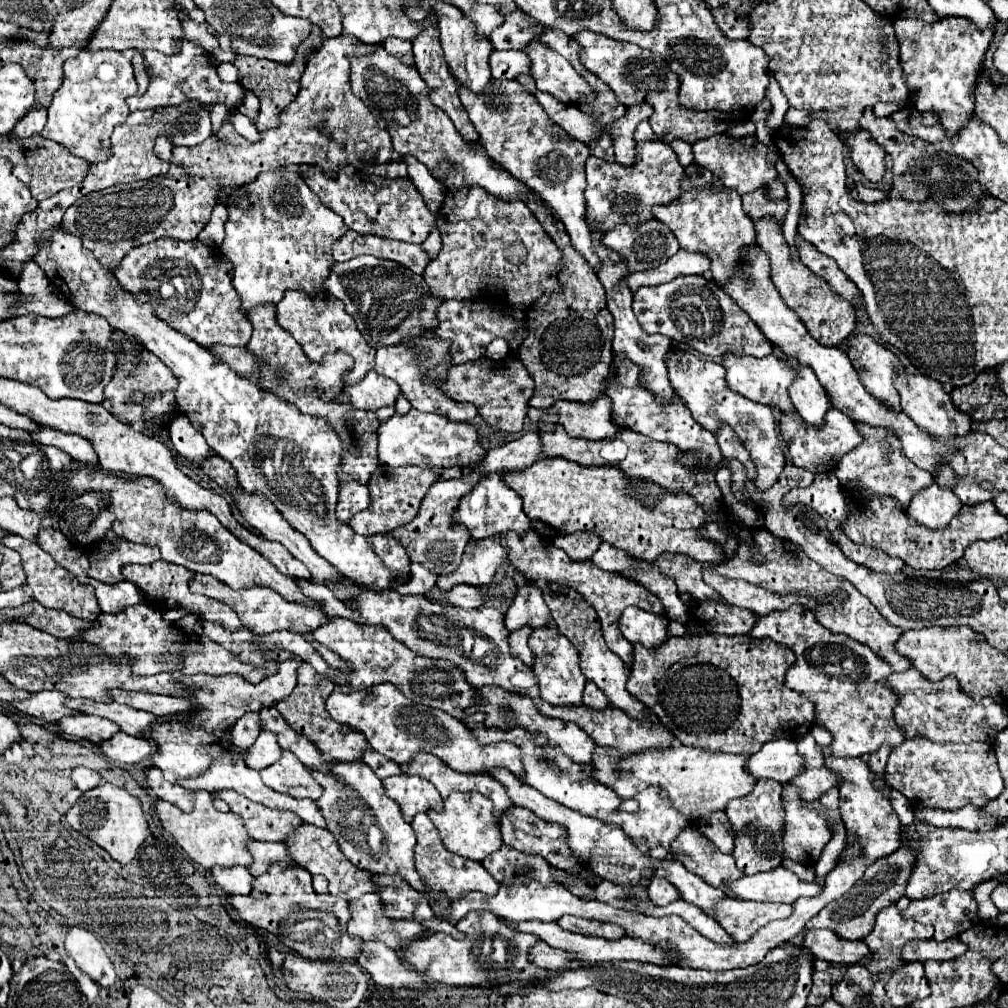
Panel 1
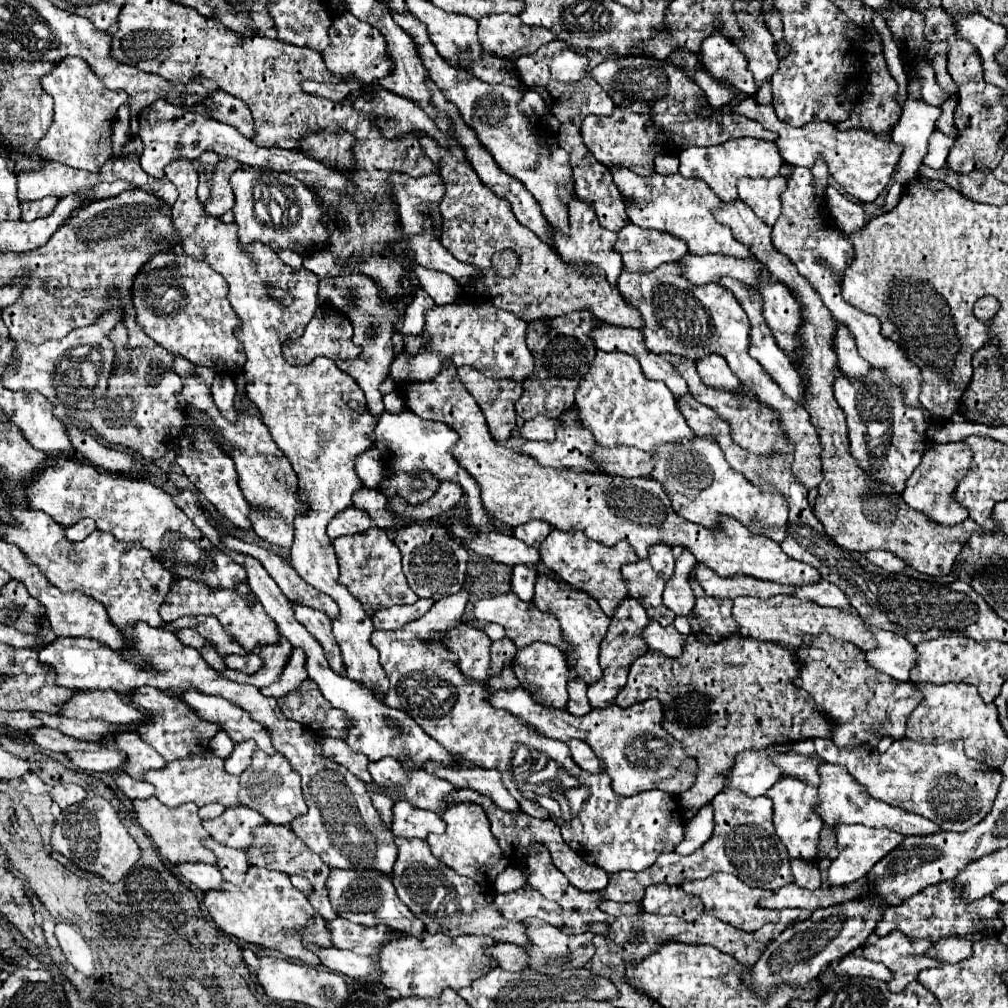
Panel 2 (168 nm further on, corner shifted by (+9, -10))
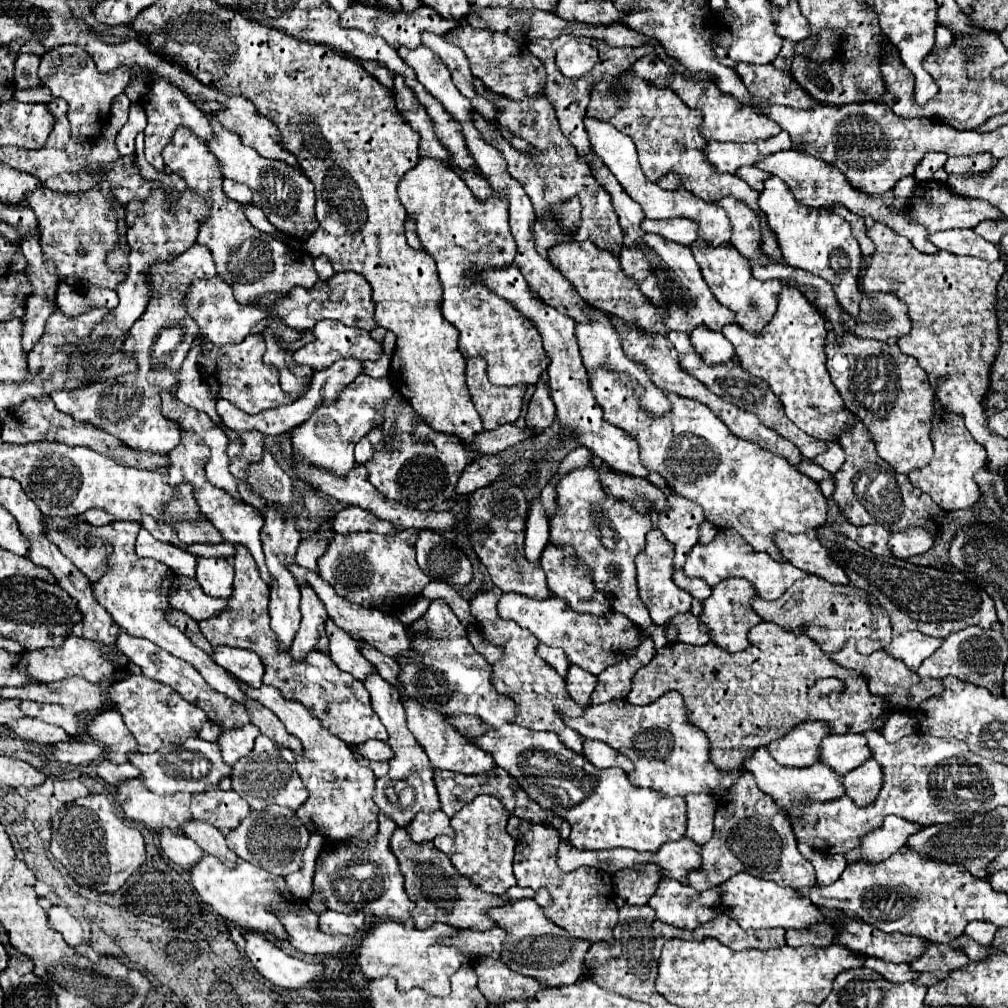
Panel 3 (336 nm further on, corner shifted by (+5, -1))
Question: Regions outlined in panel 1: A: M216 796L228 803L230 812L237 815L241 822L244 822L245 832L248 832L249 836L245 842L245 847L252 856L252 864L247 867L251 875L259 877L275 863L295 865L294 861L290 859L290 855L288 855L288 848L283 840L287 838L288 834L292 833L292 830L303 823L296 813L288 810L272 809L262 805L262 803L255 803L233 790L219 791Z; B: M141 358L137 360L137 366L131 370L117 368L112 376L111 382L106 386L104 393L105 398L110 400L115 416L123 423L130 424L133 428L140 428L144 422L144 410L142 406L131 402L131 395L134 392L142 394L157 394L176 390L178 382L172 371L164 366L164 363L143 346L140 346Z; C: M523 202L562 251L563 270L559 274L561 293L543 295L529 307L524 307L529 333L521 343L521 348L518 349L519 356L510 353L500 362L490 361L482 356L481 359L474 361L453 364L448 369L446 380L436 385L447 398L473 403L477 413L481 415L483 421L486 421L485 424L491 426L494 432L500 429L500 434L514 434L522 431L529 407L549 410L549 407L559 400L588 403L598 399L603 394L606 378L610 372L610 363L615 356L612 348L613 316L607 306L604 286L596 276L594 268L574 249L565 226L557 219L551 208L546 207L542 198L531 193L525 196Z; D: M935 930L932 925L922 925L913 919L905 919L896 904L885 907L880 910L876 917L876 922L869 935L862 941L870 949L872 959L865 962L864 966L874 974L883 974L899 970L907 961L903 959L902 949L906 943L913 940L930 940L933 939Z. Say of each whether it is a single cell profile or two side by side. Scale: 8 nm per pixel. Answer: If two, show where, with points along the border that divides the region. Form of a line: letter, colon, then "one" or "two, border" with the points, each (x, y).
A: two, border (249, 838), (266, 841), (282, 842)
B: one
C: two, border (519, 356), (523, 366), (529, 372), (534, 382), (533, 393), (527, 400), (529, 406)
D: one

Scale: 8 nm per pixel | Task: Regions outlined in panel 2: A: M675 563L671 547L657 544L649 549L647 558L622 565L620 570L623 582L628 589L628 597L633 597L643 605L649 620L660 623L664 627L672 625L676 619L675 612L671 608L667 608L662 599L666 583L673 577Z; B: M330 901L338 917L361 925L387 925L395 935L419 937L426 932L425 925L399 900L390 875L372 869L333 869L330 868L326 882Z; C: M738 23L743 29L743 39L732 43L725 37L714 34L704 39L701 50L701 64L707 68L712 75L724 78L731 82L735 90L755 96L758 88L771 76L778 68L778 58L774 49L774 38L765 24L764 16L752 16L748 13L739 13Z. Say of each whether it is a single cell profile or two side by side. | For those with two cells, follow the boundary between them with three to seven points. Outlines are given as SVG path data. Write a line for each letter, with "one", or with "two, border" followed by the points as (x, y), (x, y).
A: one
B: one
C: two, border (735, 43), (745, 57), (746, 68), (752, 75), (753, 83), (757, 88)

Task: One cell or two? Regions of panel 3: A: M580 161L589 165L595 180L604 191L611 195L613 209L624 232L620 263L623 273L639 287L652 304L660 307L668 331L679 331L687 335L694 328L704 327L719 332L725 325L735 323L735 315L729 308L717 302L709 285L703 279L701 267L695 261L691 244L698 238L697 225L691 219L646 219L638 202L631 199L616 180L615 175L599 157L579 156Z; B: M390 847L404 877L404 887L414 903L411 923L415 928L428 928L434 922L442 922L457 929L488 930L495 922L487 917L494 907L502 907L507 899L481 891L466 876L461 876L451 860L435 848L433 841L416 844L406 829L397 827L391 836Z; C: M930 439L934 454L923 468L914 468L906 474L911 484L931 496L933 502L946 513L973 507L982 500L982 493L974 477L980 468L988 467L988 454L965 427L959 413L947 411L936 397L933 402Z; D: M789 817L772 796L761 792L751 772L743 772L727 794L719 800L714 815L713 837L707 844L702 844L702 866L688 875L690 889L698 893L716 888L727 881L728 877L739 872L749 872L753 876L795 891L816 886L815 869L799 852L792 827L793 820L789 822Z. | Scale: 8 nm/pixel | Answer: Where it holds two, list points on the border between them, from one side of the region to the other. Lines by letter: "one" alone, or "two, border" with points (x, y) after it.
A: two, border (646, 219), (641, 223), (644, 231), (655, 233), (670, 241), (689, 246)
B: one
C: one
D: one

